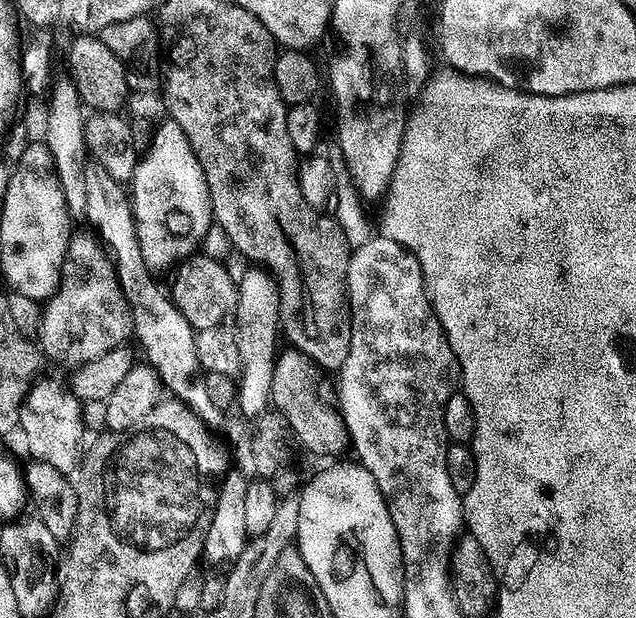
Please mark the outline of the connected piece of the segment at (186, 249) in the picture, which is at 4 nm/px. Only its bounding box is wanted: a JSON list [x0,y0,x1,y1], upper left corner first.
[130,118,214,270]

